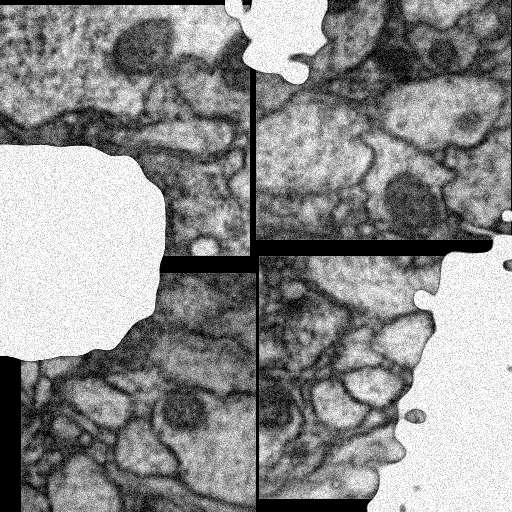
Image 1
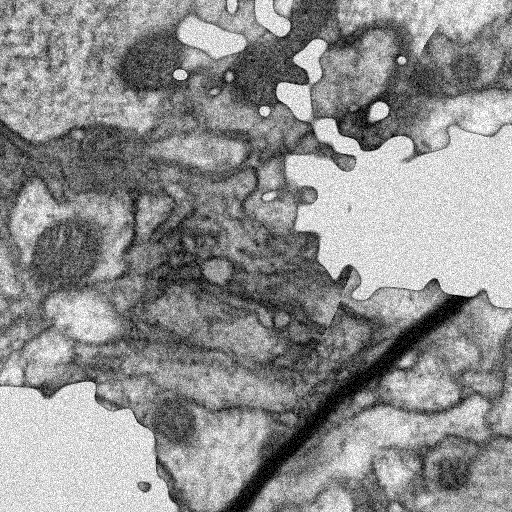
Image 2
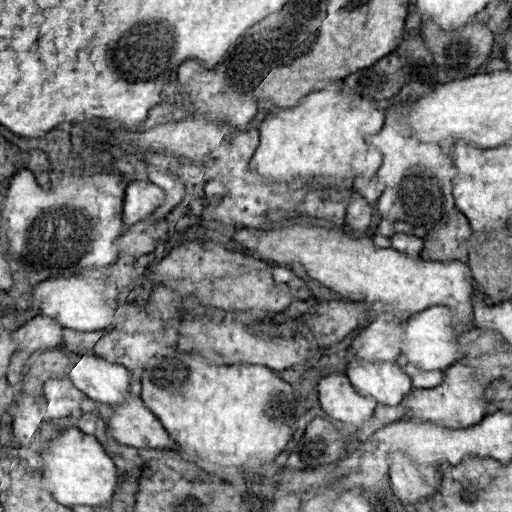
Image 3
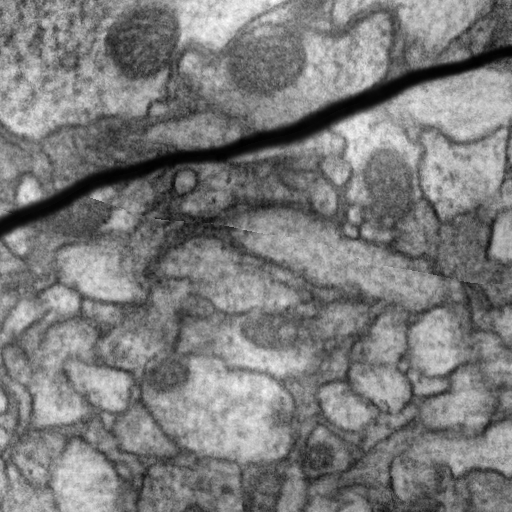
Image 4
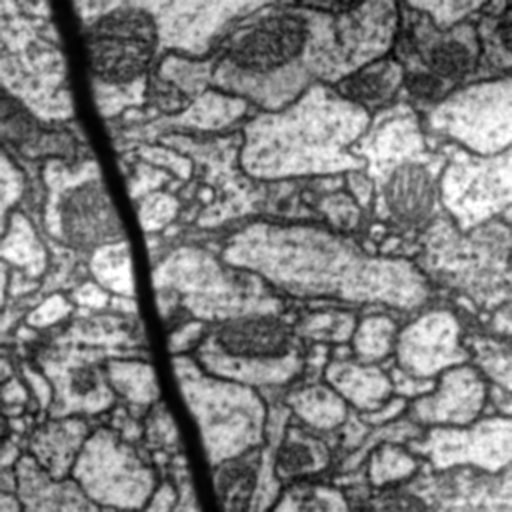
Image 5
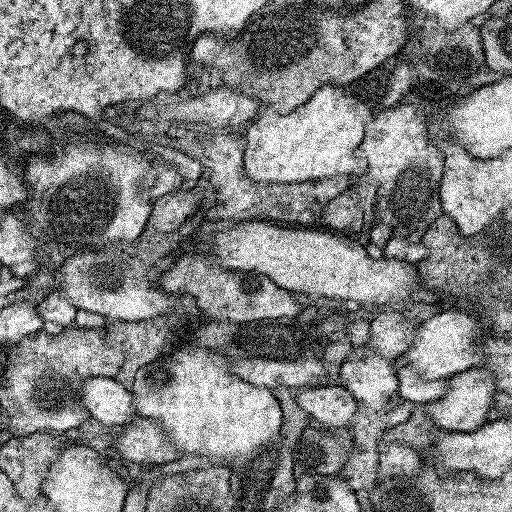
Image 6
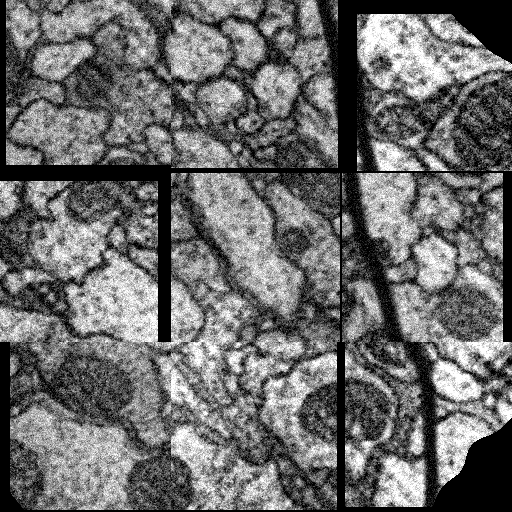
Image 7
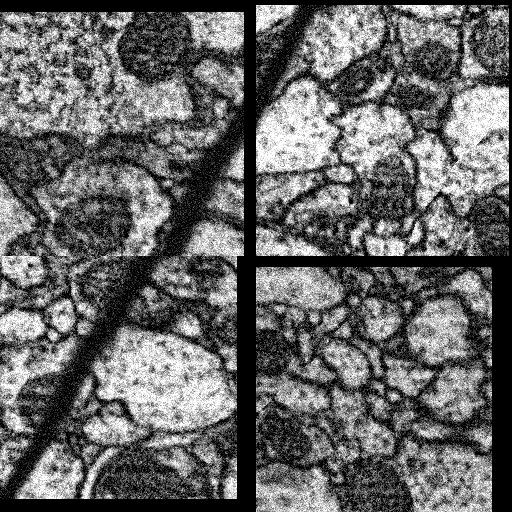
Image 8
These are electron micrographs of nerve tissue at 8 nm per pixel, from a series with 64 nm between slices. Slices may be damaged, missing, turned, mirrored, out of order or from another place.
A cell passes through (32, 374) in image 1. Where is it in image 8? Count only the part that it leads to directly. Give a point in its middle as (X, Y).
(25, 327)

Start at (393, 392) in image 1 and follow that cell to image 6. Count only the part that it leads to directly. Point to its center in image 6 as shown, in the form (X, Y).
(373, 381)

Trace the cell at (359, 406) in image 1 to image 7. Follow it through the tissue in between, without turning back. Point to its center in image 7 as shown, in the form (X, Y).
(326, 92)

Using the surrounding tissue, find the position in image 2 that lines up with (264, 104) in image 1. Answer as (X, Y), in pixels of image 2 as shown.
(272, 147)

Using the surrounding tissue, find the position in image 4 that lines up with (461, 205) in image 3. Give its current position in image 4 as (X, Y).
(429, 197)

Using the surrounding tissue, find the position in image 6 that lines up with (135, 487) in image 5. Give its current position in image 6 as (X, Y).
(102, 503)

